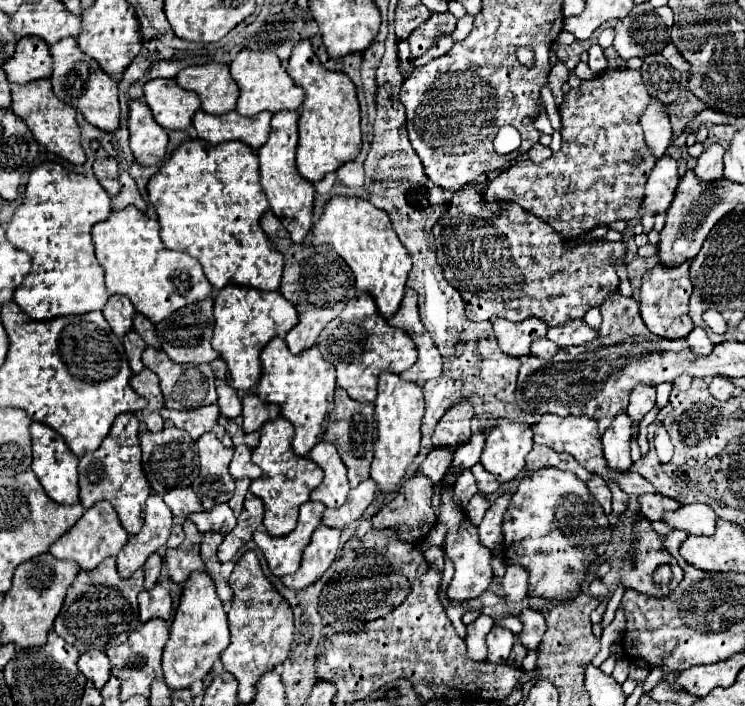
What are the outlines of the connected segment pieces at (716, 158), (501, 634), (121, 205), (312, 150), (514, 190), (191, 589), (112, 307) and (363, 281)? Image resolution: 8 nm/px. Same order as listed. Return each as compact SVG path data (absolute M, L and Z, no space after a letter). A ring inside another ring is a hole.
M712 144L708 146L700 156L698 156L698 164L694 168L696 176L700 176L700 180L704 182L714 182L722 178L722 156L724 156L724 148L720 144Z
M494 626L486 636L486 644L488 644L488 660L496 664L504 664L512 650L514 634L502 626Z
M122 172L120 176L118 176L118 182L120 182L120 186L122 186L122 192L116 196L116 198L112 198L112 210L124 210L126 206L136 206L138 210L146 210L146 202L142 200L142 196L140 196L140 192L138 192L138 188L136 188L136 182L134 182L134 178L130 176L130 174L126 174L126 172Z
M302 40L294 46L288 60L288 74L296 86L304 88L306 98L302 102L298 122L298 150L296 168L300 176L310 182L322 180L328 172L336 172L342 164L354 160L360 154L360 104L356 98L354 82L342 72L326 70L312 50L310 40Z
M608 68L596 78L582 80L578 88L570 88L564 104L558 108L562 118L562 148L540 164L532 160L514 162L488 182L484 202L496 212L496 200L512 200L542 218L566 240L578 238L596 226L638 216L648 174L656 164L638 124L646 104L648 92L640 70ZM634 150L642 152L644 160L640 166L630 164Z
M192 572L192 576L184 584L184 592L180 598L180 606L174 614L174 622L170 626L170 638L162 656L164 682L170 690L190 688L194 680L204 680L212 670L214 662L230 644L230 630L226 612L216 596L214 582L206 572Z
M110 296L104 310L104 318L108 320L112 332L122 338L130 328L132 328L132 318L134 318L134 306L128 300L128 296Z
M334 196L326 202L324 214L314 224L312 234L312 246L330 244L344 258L344 262L354 272L356 288L368 292L374 298L380 316L390 318L398 310L404 296L408 272L412 268L412 260L408 250L400 244L384 210L360 198Z

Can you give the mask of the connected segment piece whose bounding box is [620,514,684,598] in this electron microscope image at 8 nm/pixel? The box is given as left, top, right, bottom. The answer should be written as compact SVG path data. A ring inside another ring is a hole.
M636 514L636 516L634 516L634 522L632 522L632 542L630 542L628 554L622 558L624 566L622 566L622 570L620 570L620 582L622 582L626 588L632 588L632 590L636 590L636 592L642 592L642 594L654 596L654 598L668 598L668 596L674 592L674 588L682 582L684 572L682 572L680 564L676 562L676 558L662 546L662 542L664 542L664 536L660 536L658 532L654 532L652 522L650 522L646 516ZM660 564L670 564L670 566L672 566L672 582L670 582L668 586L656 586L656 584L652 582L652 572L654 572L654 568L660 566Z

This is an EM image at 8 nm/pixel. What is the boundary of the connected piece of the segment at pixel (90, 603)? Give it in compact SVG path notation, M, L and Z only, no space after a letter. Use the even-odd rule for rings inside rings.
M106 558L94 570L78 572L76 580L68 588L62 612L54 622L54 632L62 636L70 646L74 646L80 654L92 648L104 652L112 648L112 644L122 644L124 640L128 640L128 632L132 632L140 624L136 596L142 590L142 582L144 570L136 570L126 580L120 578L114 558Z

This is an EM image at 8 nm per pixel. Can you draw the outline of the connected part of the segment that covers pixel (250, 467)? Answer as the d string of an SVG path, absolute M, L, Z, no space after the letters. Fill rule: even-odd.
M236 446L234 448L234 456L232 456L232 462L230 462L230 476L234 480L238 480L238 478L256 480L256 478L262 476L260 468L256 468L256 464L252 464L250 454L252 454L252 450L248 446Z

